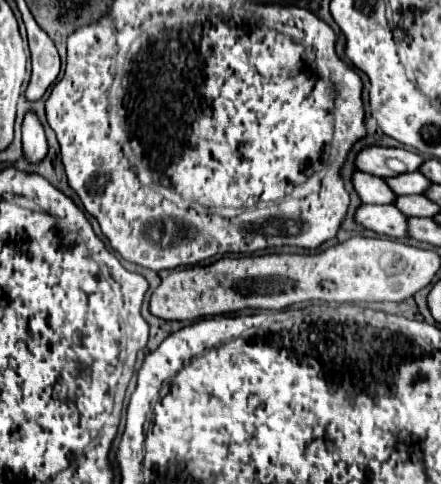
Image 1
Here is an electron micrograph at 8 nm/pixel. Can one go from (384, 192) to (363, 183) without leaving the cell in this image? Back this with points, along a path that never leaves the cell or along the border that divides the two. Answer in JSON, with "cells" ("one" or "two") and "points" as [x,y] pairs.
{"cells":"one","points":[[372,192]]}

